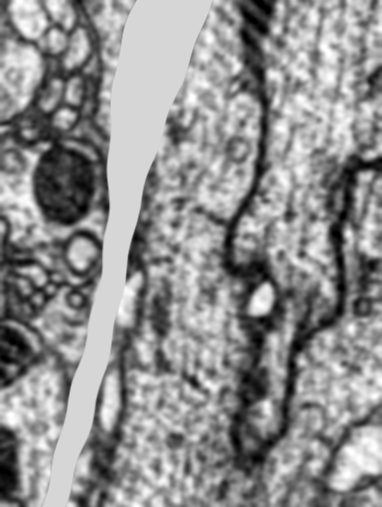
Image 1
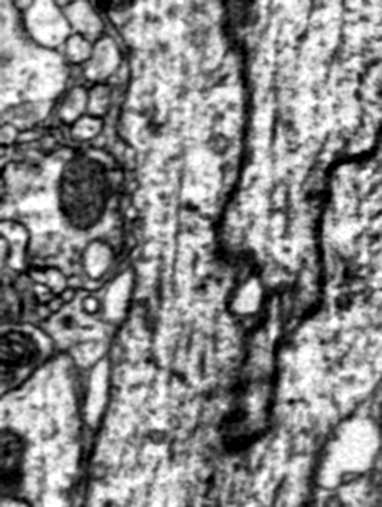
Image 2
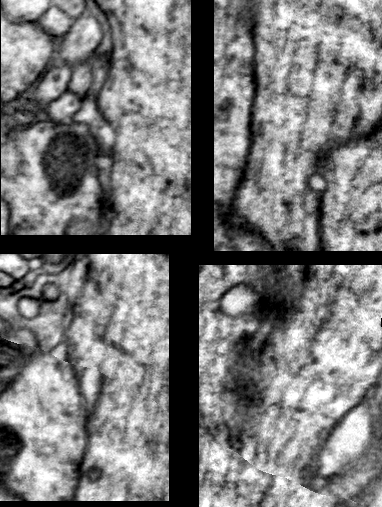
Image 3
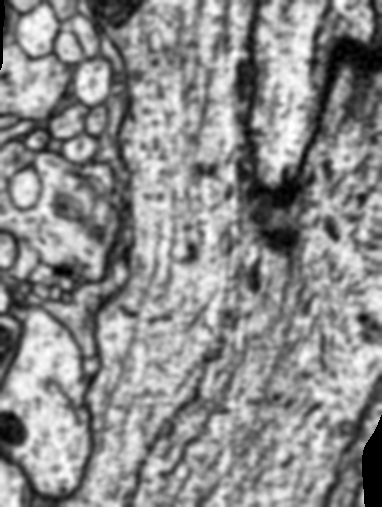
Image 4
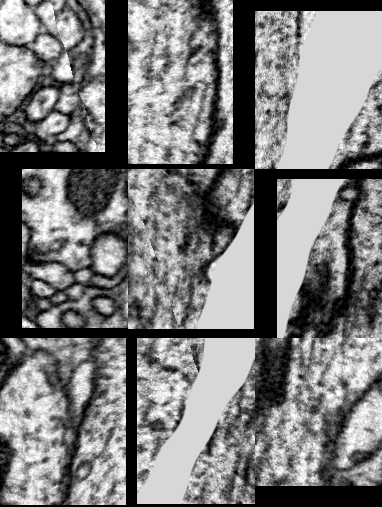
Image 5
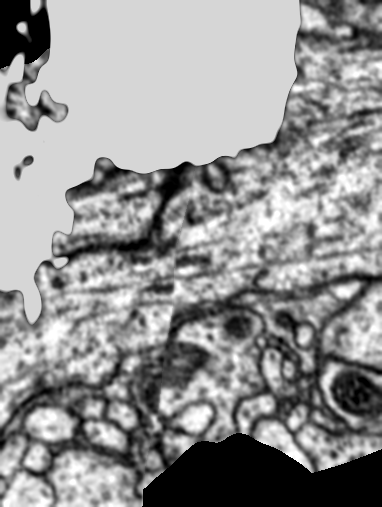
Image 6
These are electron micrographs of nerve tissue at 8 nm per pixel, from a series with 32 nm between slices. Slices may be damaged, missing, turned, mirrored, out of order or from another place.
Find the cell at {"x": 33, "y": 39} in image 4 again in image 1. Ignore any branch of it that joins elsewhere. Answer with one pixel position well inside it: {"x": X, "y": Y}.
{"x": 27, "y": 12}

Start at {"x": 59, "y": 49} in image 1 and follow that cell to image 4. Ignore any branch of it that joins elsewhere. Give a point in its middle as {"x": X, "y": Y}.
{"x": 67, "y": 47}

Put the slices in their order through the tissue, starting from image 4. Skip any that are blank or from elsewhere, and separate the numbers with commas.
4, 6, 3, 5, 2, 1

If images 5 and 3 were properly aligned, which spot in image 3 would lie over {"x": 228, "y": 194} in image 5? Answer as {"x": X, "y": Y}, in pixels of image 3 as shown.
{"x": 247, "y": 206}

